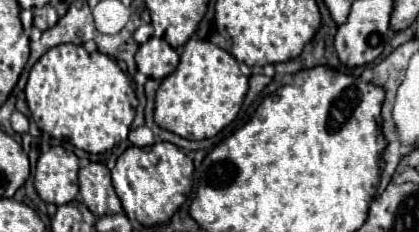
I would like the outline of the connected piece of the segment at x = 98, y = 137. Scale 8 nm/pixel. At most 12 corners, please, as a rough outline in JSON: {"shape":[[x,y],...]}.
{"shape":[[58,45],[24,93],[40,131],[88,153],[138,103],[116,61]]}

